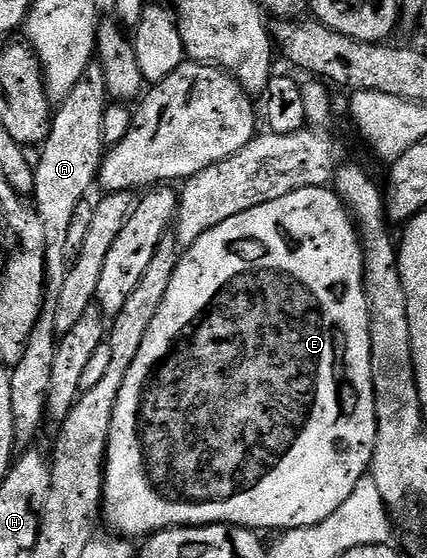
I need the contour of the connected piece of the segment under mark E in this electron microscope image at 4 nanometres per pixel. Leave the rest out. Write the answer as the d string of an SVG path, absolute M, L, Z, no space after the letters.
M324 186L296 190L279 200L259 204L259 208L250 208L229 220L224 220L209 231L203 232L199 236L199 240L195 240L180 255L175 268L175 276L171 276L171 284L167 287L167 296L163 296L163 304L159 304L159 312L155 312L155 320L151 320L151 328L147 328L147 336L143 336L139 356L135 356L135 364L131 364L130 370L127 371L127 380L123 380L123 388L119 388L119 400L115 400L115 416L111 416L109 447L105 453L103 518L106 523L109 521L113 528L112 531L126 539L138 540L137 538L143 537L142 539L144 539L146 536L155 535L160 530L174 530L176 526L214 526L220 522L225 526L242 526L258 532L298 530L304 526L314 526L327 520L327 516L331 516L331 512L335 512L335 508L339 508L339 504L343 504L343 500L347 500L347 496L351 496L351 492L355 492L355 484L359 484L359 480L370 473L373 465L373 449L377 443L377 413L375 412L375 392L371 380L371 328L369 327L369 305L363 284L364 267L365 254L361 251L361 235L353 220L353 215L345 209L337 191Z

